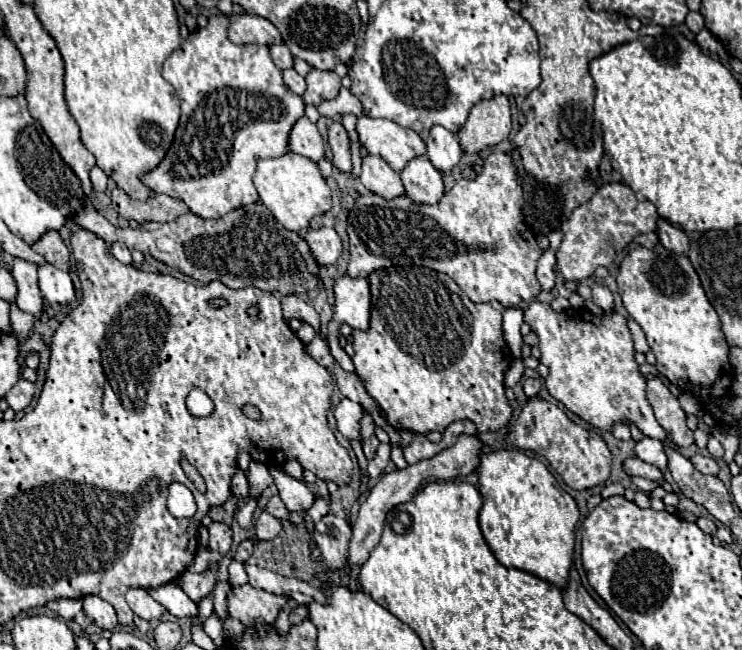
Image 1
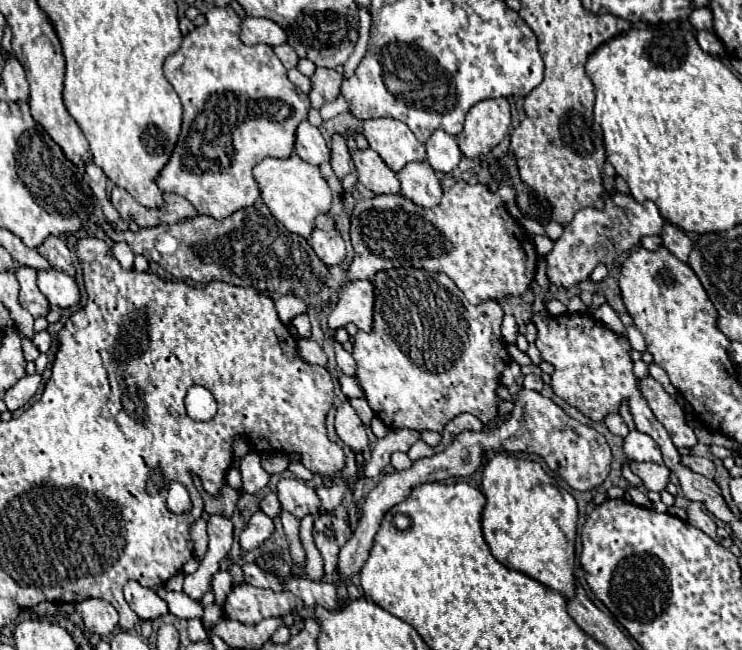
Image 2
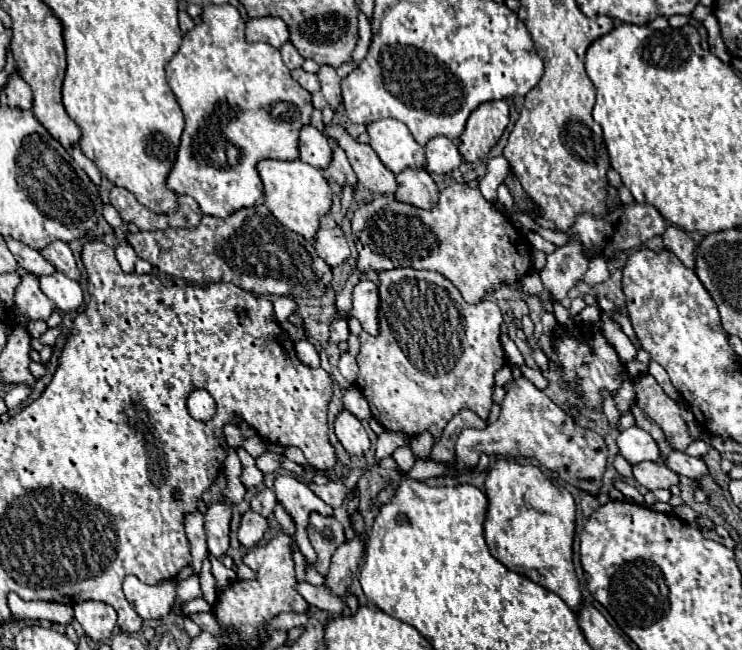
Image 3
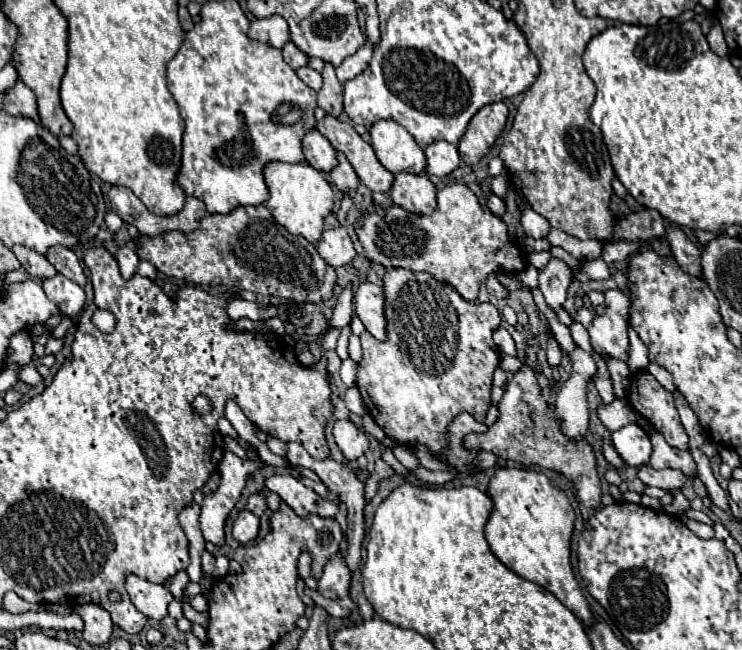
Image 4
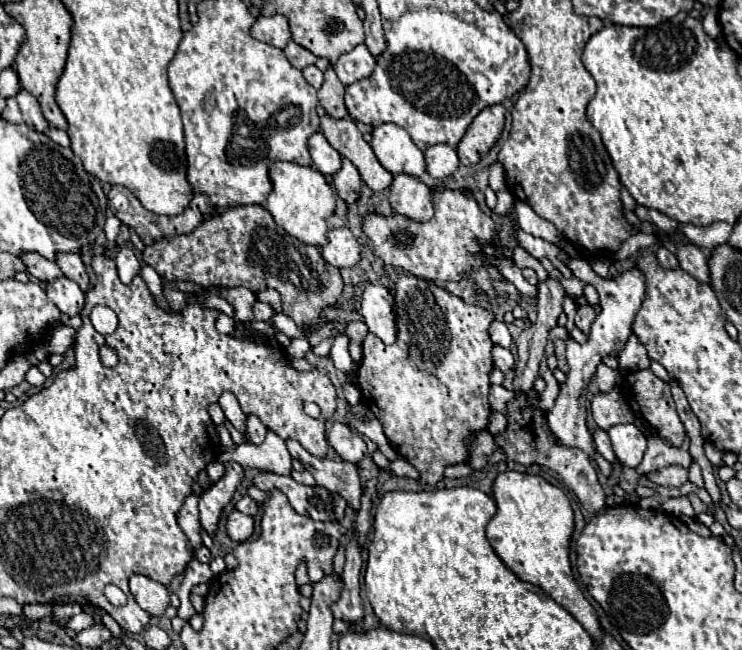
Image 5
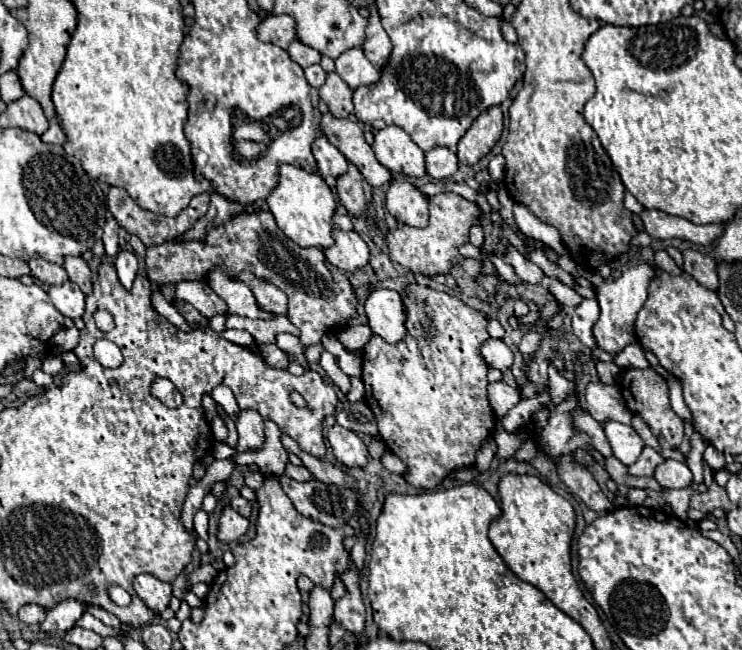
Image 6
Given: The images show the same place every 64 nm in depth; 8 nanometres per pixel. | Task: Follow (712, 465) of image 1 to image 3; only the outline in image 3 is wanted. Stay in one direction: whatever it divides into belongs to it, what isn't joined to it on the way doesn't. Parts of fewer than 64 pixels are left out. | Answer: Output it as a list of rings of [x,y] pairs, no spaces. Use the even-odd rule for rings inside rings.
[[[672,450],[670,456],[668,456],[668,464],[666,464],[670,470],[674,470],[676,474],[680,476],[686,476],[686,478],[704,478],[708,476],[708,466],[702,458],[692,458],[684,452],[678,452],[678,450]]]

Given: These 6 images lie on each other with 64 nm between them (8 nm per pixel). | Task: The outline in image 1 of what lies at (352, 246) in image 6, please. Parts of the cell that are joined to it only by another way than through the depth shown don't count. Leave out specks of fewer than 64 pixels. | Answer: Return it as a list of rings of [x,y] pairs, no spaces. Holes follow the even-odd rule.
[[[318,228],[318,230],[308,230],[304,240],[308,242],[312,256],[316,258],[318,266],[324,264],[334,264],[338,256],[342,254],[342,240],[336,234],[334,228]]]

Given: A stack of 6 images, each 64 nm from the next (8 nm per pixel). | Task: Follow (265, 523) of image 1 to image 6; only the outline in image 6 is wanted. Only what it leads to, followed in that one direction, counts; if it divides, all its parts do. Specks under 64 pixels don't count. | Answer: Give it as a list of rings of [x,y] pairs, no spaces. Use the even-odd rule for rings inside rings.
[[[226,506],[222,510],[222,516],[220,516],[220,530],[218,530],[218,538],[224,540],[224,542],[236,542],[240,540],[250,528],[250,522],[248,518],[240,516],[236,510],[232,510],[230,506]]]

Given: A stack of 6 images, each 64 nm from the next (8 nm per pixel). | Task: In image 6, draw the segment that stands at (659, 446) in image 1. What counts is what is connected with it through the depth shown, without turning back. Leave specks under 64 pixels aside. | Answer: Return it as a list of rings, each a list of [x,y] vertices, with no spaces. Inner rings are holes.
[[[608,422],[604,426],[604,432],[606,432],[606,438],[612,446],[612,452],[614,456],[626,464],[626,466],[632,466],[640,452],[644,450],[644,440],[640,438],[640,434],[628,426],[628,424],[620,424],[620,422]]]

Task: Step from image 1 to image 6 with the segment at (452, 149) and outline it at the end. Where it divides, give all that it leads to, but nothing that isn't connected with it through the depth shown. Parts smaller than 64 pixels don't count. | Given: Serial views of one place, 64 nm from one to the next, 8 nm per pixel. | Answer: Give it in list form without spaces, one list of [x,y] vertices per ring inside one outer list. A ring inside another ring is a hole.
[[[438,146],[426,152],[426,172],[434,180],[450,178],[452,174],[456,174],[456,170],[458,170],[458,158],[452,150]]]

